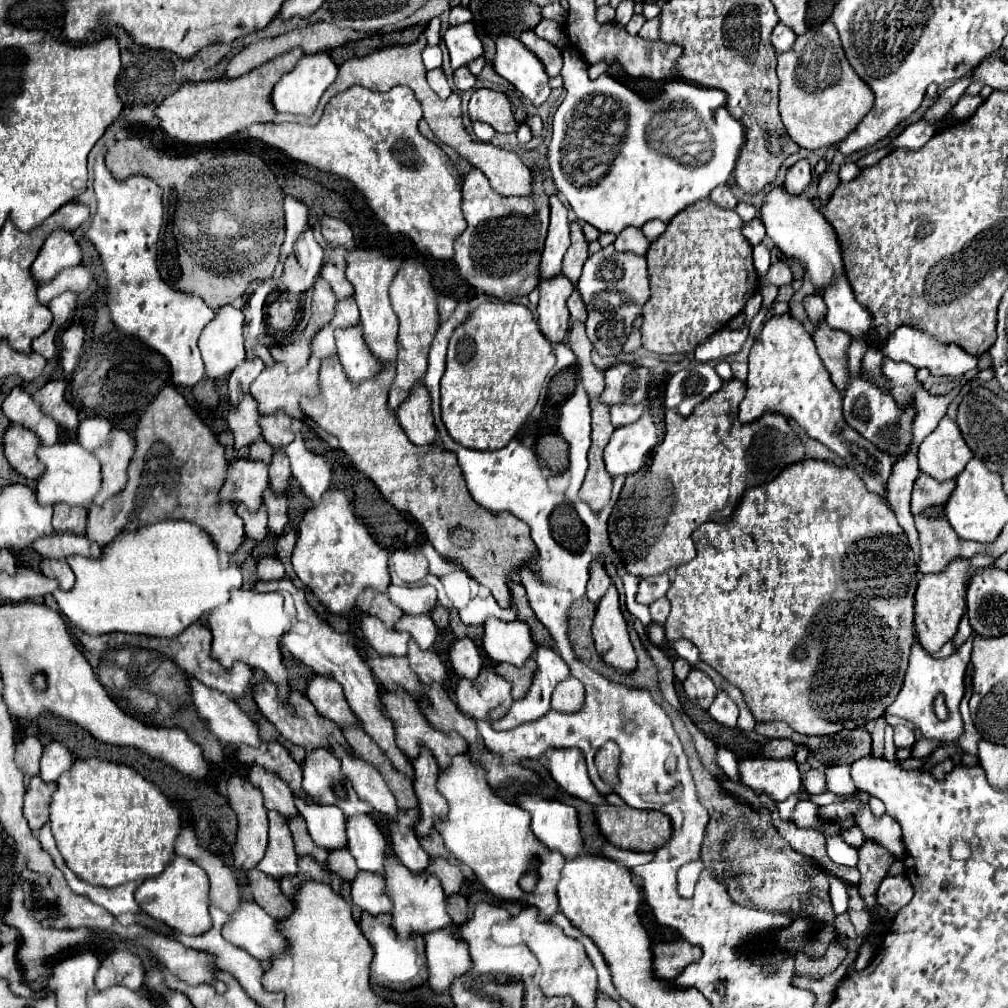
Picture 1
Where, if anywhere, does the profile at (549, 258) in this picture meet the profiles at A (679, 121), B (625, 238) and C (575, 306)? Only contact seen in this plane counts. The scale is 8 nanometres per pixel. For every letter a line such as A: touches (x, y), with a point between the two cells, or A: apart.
A: touches (562, 199)
B: apart
C: apart

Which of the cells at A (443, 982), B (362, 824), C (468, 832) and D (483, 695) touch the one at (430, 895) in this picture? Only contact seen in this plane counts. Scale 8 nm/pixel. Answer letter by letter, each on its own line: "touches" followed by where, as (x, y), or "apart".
A: touches (437, 929)
B: touches (383, 863)
C: apart
D: apart

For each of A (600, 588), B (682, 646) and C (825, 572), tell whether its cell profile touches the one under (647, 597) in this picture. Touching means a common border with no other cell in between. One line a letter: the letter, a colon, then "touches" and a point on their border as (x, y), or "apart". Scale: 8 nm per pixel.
A: apart
B: apart
C: touches (668, 589)

